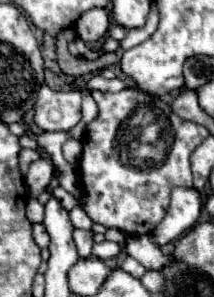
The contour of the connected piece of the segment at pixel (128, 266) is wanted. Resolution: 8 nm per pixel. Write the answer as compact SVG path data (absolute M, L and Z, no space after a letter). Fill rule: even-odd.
M126 256L126 260L122 262L122 270L130 272L134 278L142 278L142 274L146 272L146 270L144 270L144 266L142 266L138 260L134 260L132 256Z

